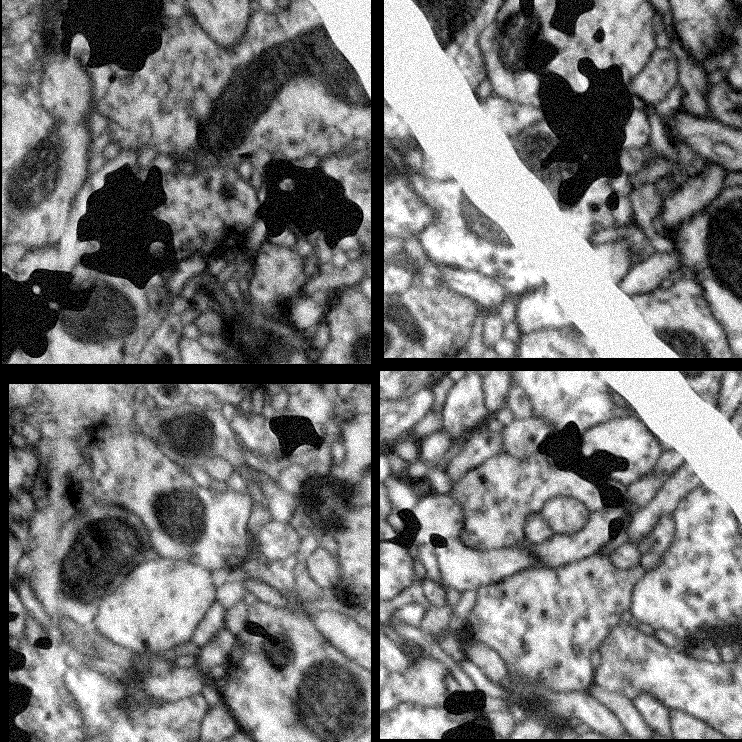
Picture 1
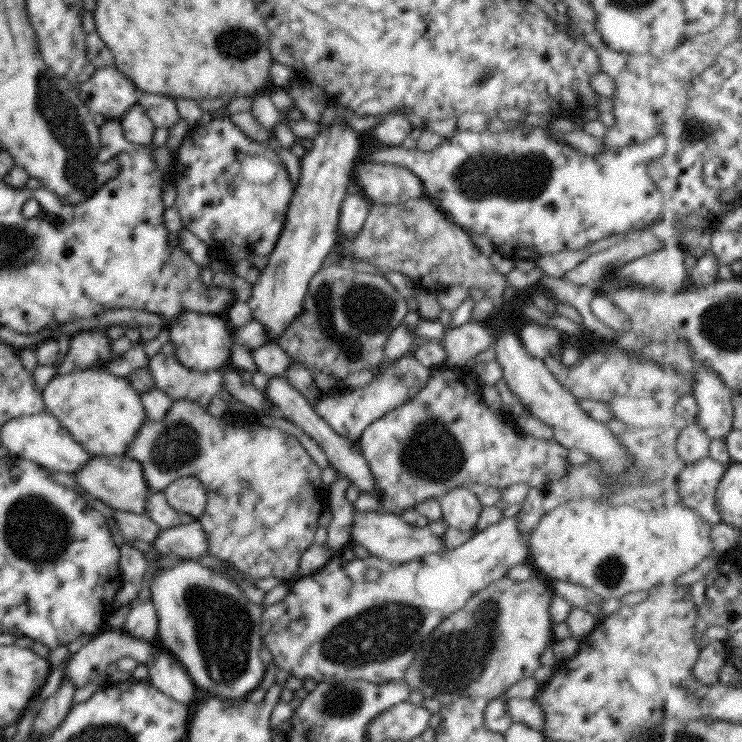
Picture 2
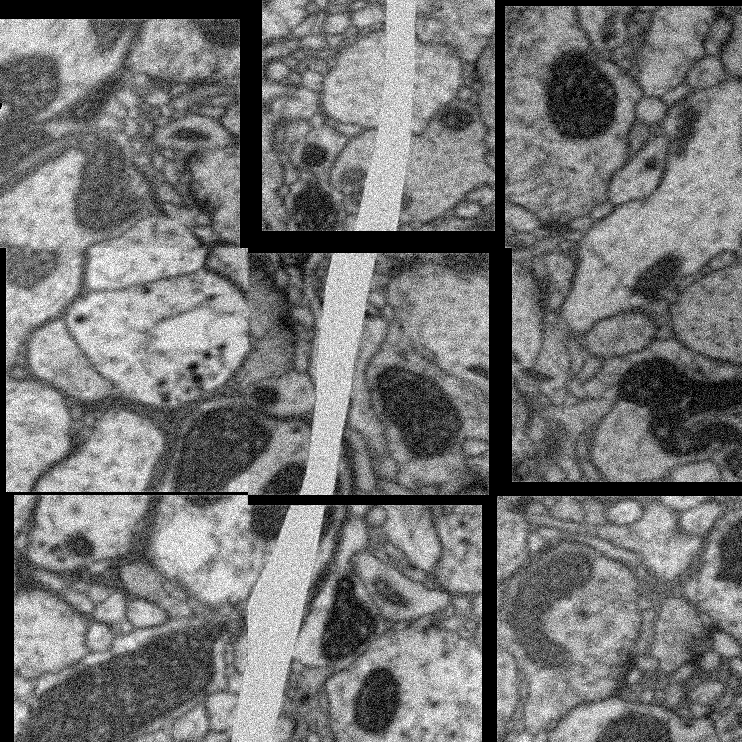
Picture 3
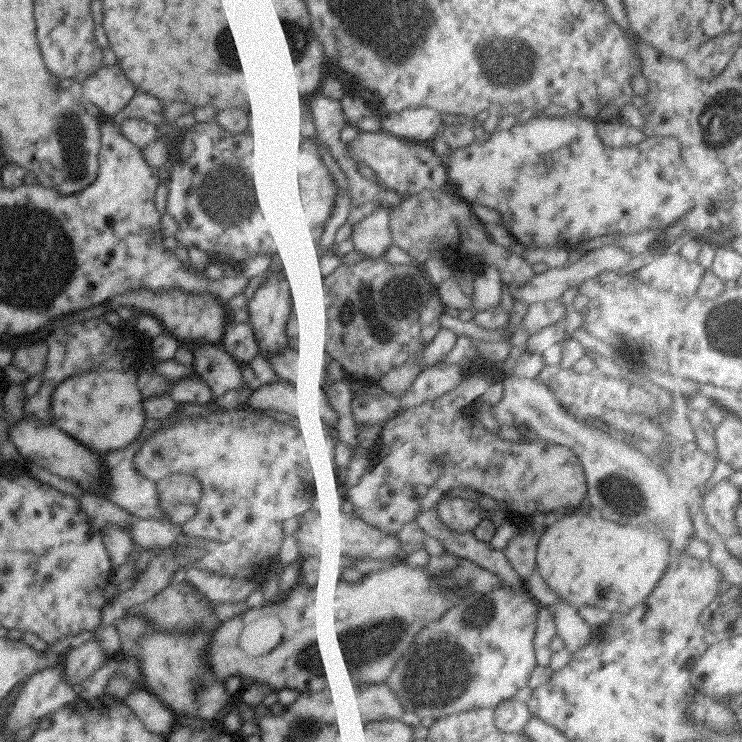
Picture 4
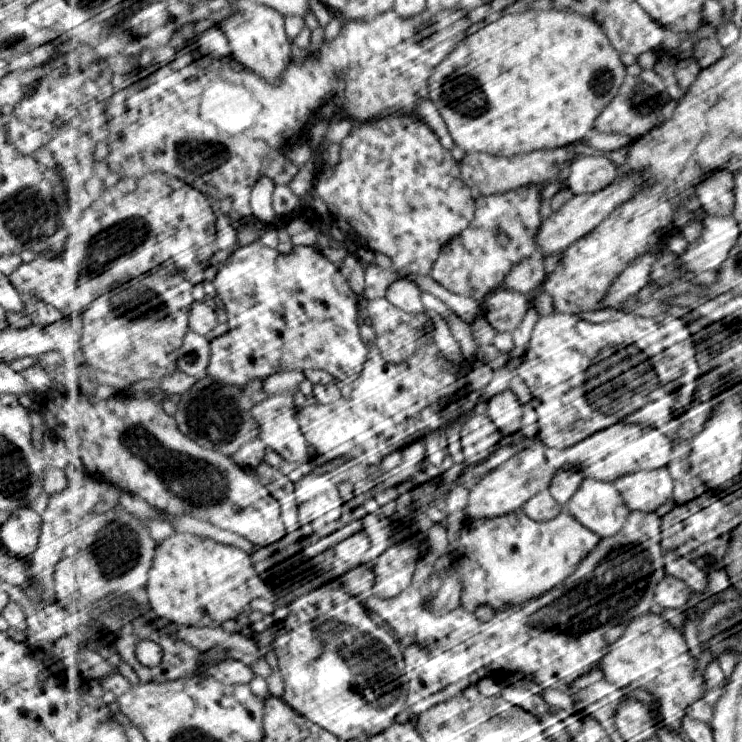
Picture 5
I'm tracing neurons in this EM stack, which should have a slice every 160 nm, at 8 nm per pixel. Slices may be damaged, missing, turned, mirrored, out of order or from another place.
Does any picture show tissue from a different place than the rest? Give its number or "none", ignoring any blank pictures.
3

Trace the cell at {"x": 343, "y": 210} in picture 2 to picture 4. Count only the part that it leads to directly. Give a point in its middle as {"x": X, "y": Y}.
{"x": 370, "y": 236}

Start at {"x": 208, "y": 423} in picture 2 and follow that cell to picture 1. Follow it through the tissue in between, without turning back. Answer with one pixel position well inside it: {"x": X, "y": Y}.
{"x": 498, "y": 498}

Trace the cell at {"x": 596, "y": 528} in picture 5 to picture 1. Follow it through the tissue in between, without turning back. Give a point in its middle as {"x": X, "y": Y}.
{"x": 565, "y": 514}

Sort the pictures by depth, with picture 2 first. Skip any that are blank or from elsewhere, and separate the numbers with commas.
2, 4, 1, 5

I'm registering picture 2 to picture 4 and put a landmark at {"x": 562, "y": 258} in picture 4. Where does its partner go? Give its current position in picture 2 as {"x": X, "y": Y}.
{"x": 532, "y": 271}

